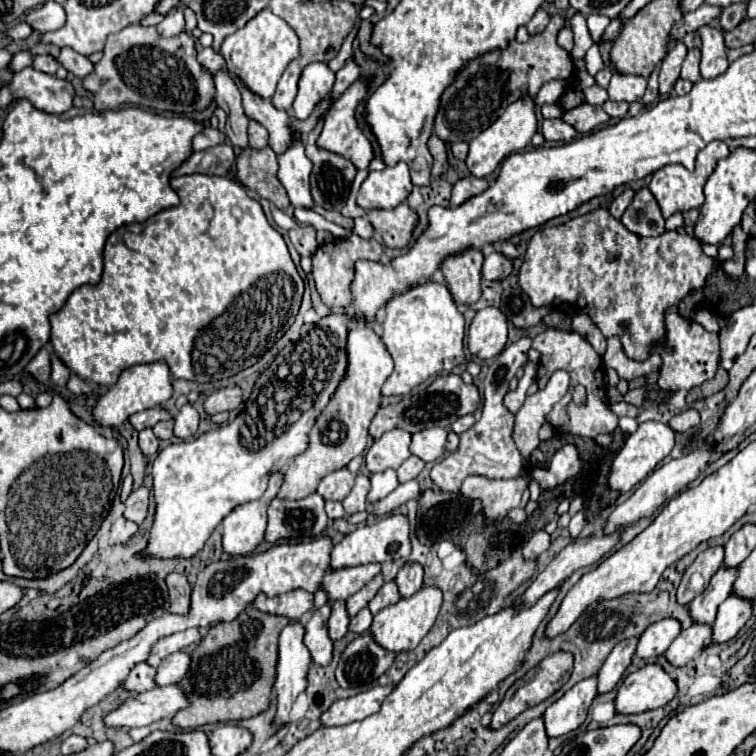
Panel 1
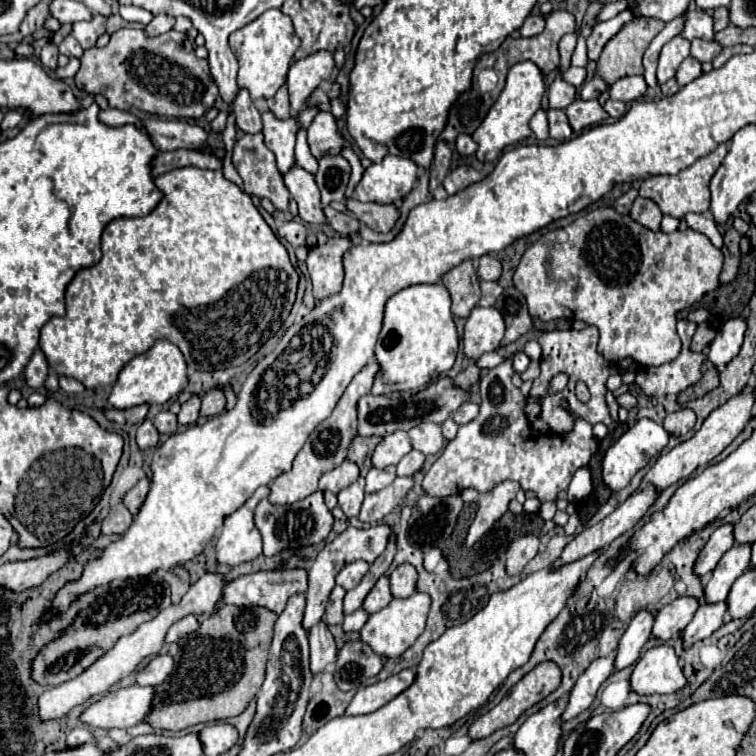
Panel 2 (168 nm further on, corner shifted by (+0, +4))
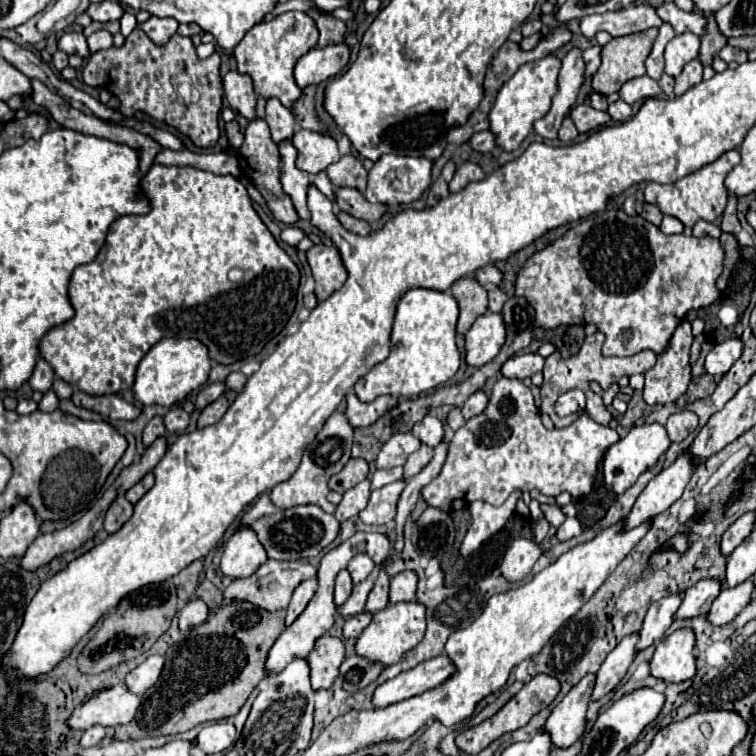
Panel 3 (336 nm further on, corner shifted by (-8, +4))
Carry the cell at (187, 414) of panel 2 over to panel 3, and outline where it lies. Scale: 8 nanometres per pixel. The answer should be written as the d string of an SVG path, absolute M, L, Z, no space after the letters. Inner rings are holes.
M207 384L203 386L203 390L197 394L197 400L195 400L195 410L203 410L205 406L209 406L215 398L219 398L221 394L225 392L225 384Z

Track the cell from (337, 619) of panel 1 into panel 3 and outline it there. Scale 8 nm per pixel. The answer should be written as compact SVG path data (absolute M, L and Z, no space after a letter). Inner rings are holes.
M341 570L337 574L337 584L335 584L335 606L341 608L345 604L345 600L351 596L353 584L351 584L351 576L347 570Z

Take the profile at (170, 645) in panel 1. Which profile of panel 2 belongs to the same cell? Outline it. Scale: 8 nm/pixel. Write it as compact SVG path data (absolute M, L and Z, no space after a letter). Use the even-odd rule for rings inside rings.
M185 616L185 618L181 618L179 622L175 622L171 628L169 628L169 632L167 632L167 642L177 642L179 638L183 638L183 636L187 636L187 634L191 634L191 632L195 632L199 628L199 622L197 622L197 616Z

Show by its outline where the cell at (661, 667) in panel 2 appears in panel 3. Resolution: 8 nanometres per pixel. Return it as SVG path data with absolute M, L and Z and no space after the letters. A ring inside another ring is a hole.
M675 630L663 638L649 662L651 676L661 678L667 684L679 684L695 676L693 656L695 636L691 630Z

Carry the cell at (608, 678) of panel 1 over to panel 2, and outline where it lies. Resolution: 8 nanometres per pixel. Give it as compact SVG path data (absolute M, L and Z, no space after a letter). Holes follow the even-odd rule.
M639 610L633 620L629 622L629 628L625 630L617 650L615 650L615 670L627 668L633 662L637 662L643 644L651 636L651 628L655 622L655 614L651 610Z

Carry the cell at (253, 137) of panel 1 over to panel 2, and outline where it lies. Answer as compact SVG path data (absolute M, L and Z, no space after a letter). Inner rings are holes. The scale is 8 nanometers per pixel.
M239 90L239 94L235 96L233 104L231 104L231 110L235 114L235 122L237 122L237 128L241 128L243 132L249 132L249 134L257 134L263 130L263 122L261 122L261 114L259 110L253 106L247 90Z

